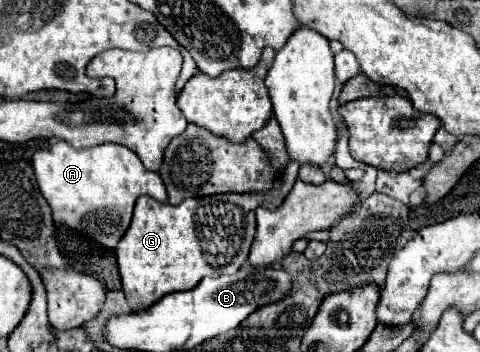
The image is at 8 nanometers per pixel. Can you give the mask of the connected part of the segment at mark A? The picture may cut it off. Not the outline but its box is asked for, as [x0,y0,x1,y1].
[32,141,166,249]

